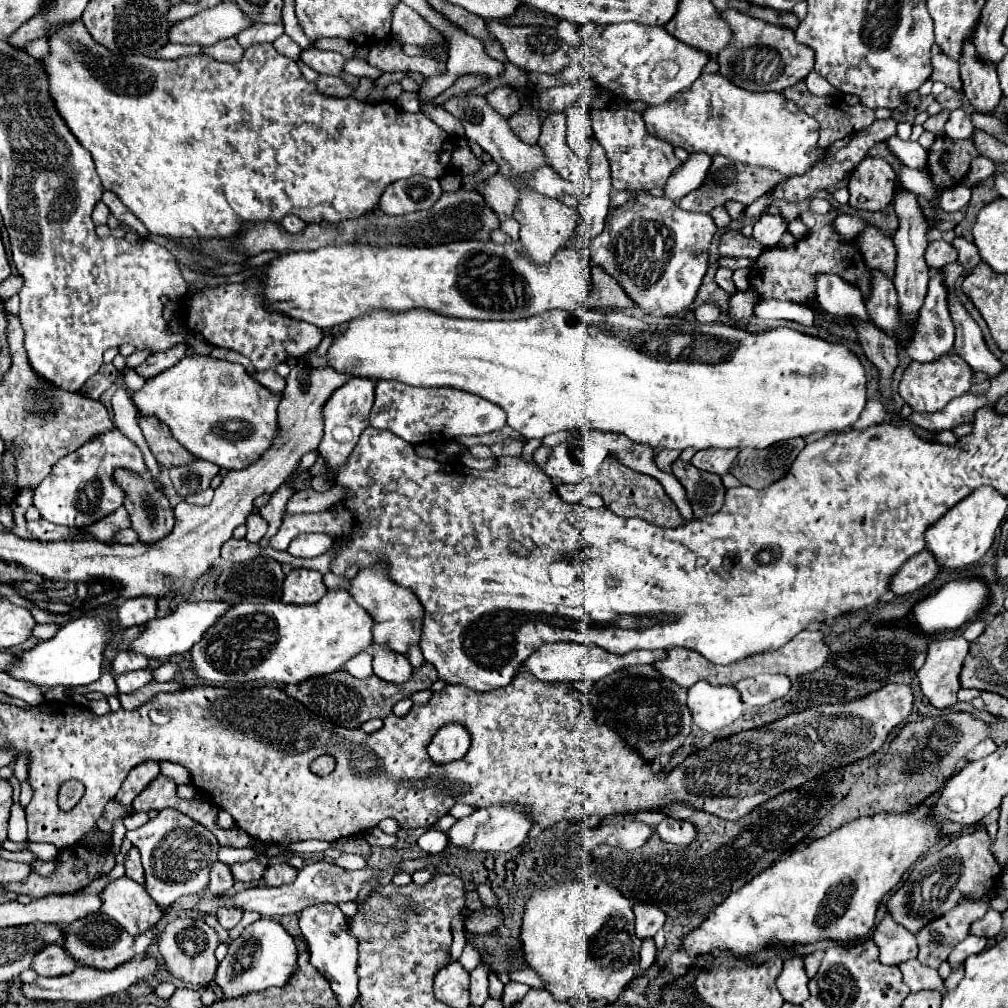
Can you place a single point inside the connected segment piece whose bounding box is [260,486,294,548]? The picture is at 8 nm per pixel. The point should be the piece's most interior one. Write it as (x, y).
(273, 511)

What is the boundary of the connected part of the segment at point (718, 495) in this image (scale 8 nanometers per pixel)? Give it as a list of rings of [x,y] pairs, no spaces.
[[[676,460],[672,464],[672,474],[684,486],[696,518],[704,518],[722,508],[726,490],[722,486],[722,480],[718,474],[698,470],[696,466],[686,464],[682,460]]]

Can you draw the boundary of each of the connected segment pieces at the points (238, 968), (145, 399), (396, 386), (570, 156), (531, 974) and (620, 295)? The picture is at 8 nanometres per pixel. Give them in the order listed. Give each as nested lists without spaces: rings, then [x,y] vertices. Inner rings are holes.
[[[260,918],[246,926],[244,932],[228,944],[226,958],[218,964],[216,984],[222,988],[224,998],[238,998],[250,992],[260,992],[270,986],[284,986],[298,970],[296,940],[288,930],[270,918]]]
[[[184,356],[176,366],[164,370],[156,378],[150,378],[142,390],[132,394],[132,400],[140,414],[156,416],[160,422],[168,424],[172,436],[188,452],[226,470],[244,470],[252,462],[258,462],[280,432],[278,404],[282,396],[260,386],[260,382],[244,370],[244,366],[228,360],[216,360],[212,356]]]
[[[380,380],[376,384],[376,400],[370,414],[370,424],[380,430],[390,430],[410,444],[424,444],[424,438],[454,440],[458,436],[488,434],[506,424],[506,414],[500,406],[492,406],[486,398],[468,394],[456,388],[416,388],[396,380]]]
[[[562,112],[550,114],[542,122],[538,146],[542,148],[548,166],[552,166],[564,180],[576,184],[584,178],[578,156],[566,144],[566,116]]]
[[[532,968],[512,972],[512,974],[510,974],[510,980],[524,982],[524,984],[528,984],[530,988],[536,988],[536,990],[544,990],[544,988],[546,988],[546,982],[544,982],[544,980],[542,980],[542,978],[532,970]]]
[[[596,264],[588,266],[588,272],[592,276],[592,286],[594,290],[586,298],[586,308],[632,308],[632,300],[626,298],[622,286],[614,282],[608,274],[604,274]]]

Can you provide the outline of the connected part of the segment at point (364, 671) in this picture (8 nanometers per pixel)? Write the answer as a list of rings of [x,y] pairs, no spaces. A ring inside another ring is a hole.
[[[360,652],[360,654],[352,656],[346,662],[346,670],[356,678],[372,676],[372,656],[370,656],[370,652]]]

